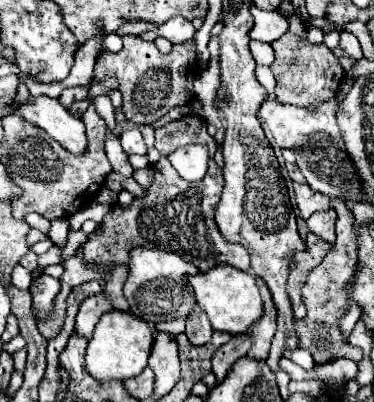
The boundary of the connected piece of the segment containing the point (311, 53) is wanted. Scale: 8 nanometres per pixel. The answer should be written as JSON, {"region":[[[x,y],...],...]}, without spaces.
{"region":[[[300,20],[302,30],[290,28],[276,44],[280,44],[280,54],[272,64],[276,76],[276,98],[278,102],[288,102],[296,106],[316,106],[328,98],[336,96],[336,90],[344,78],[344,70],[338,64],[338,58],[326,44],[310,44],[304,36],[304,22]]]}

